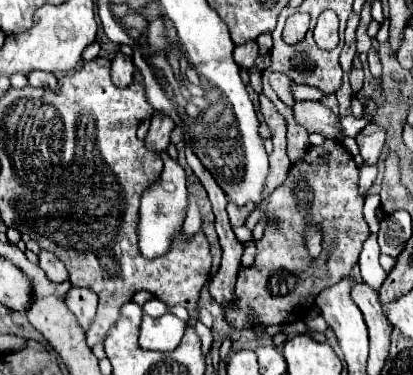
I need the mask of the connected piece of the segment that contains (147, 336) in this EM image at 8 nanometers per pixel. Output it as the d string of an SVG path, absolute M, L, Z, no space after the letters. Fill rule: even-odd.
M166 313L158 319L144 315L140 325L140 347L152 351L170 351L180 343L184 329L186 323L172 313Z

